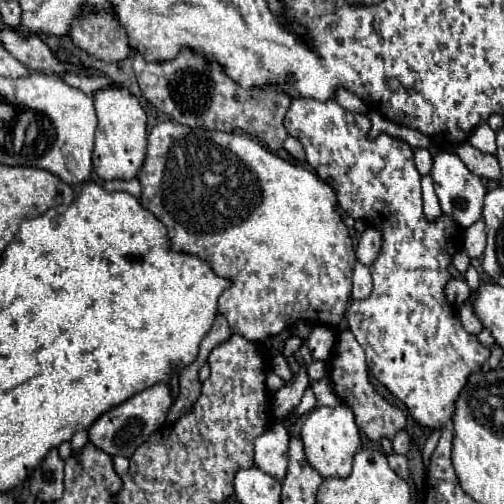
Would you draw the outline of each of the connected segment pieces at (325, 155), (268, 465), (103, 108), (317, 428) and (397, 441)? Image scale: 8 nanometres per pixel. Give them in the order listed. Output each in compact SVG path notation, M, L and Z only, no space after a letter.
M298 97L292 101L290 109L284 115L284 127L288 135L298 139L304 145L308 165L318 173L318 177L336 191L338 205L354 221L364 221L382 233L382 249L376 261L370 265L374 289L368 299L352 301L346 311L348 329L354 333L356 341L366 353L368 371L394 395L398 397L408 413L424 427L442 429L454 411L454 401L470 373L482 369L490 359L490 349L484 347L476 335L464 331L458 315L446 303L446 279L450 279L448 267L460 245L460 229L452 215L440 215L436 221L428 221L422 211L422 193L420 193L420 175L414 167L414 155L406 143L390 139L390 135L378 135L376 139L368 137L372 127L368 115L350 113L340 107L334 99L316 101Z
M274 423L254 441L254 465L264 473L284 479L288 469L288 427Z
M108 85L94 93L94 109L98 117L92 165L94 171L104 179L122 179L130 181L138 175L144 157L146 157L146 139L148 139L148 119L140 105L140 101L130 93L128 87L122 85Z
M346 405L338 407L316 407L302 425L300 433L304 441L306 459L322 477L346 477L352 471L352 459L362 443L360 429L356 425L354 413Z
M398 431L394 435L392 449L394 449L394 453L408 453L408 449L410 449L410 437L408 437L406 431Z

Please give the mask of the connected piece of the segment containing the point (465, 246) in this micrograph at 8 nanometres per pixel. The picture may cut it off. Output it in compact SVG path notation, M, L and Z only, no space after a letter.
M478 219L474 225L470 225L468 229L464 229L464 235L462 235L462 251L470 259L480 259L484 255L484 247L486 247L484 221Z

